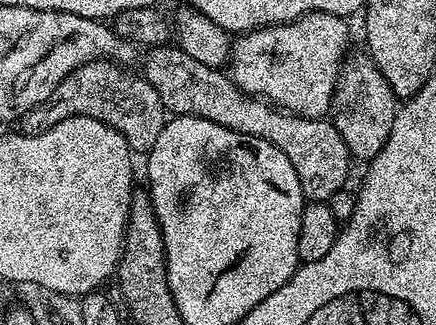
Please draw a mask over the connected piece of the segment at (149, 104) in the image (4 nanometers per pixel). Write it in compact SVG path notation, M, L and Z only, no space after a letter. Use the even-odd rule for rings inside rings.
M109 58L93 60L72 70L72 74L68 74L64 82L56 86L56 90L46 101L23 114L20 131L26 136L40 134L64 122L64 118L73 116L96 118L124 134L130 151L134 154L148 154L152 150L156 138L160 138L160 130L168 119L160 94L156 94L153 86L141 75L133 76L130 70Z

